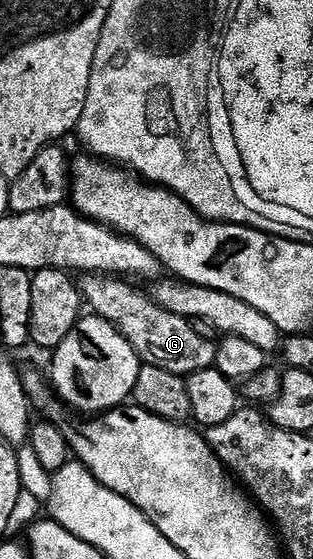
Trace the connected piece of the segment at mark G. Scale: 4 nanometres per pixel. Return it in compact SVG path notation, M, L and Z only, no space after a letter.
M87 273L78 280L86 306L114 325L123 334L125 341L133 345L143 363L157 365L157 369L184 377L215 366L217 343L214 338L206 339L192 320L183 319L177 313L169 313L169 309L157 305L148 292L146 295L127 283L130 282L102 273Z

